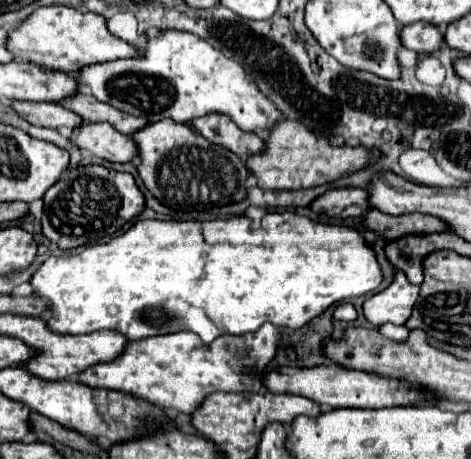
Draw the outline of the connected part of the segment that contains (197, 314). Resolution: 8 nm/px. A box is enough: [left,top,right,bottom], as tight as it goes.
[32,212,384,342]

